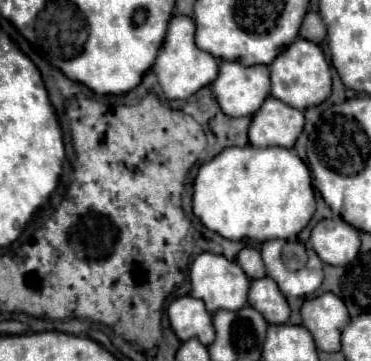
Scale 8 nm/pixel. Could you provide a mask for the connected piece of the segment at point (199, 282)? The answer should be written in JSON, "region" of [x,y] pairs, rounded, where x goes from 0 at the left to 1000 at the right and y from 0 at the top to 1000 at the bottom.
{"region":[[[547,698],[536,704],[509,748],[515,765],[515,820],[536,825],[553,837],[553,853],[574,870],[585,859],[623,859],[639,864],[666,842],[666,809],[671,809],[671,787],[677,776],[660,765],[660,753],[650,753],[650,737],[628,720],[612,720],[606,709],[590,704],[569,704],[569,698]]]}

